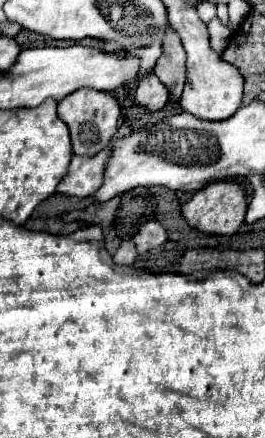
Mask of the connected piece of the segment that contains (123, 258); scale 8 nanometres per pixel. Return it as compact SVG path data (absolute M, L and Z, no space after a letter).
M122 240L120 248L116 250L116 254L112 256L112 260L118 264L118 266L130 266L134 260L136 260L138 252L134 248L134 242L132 240Z

